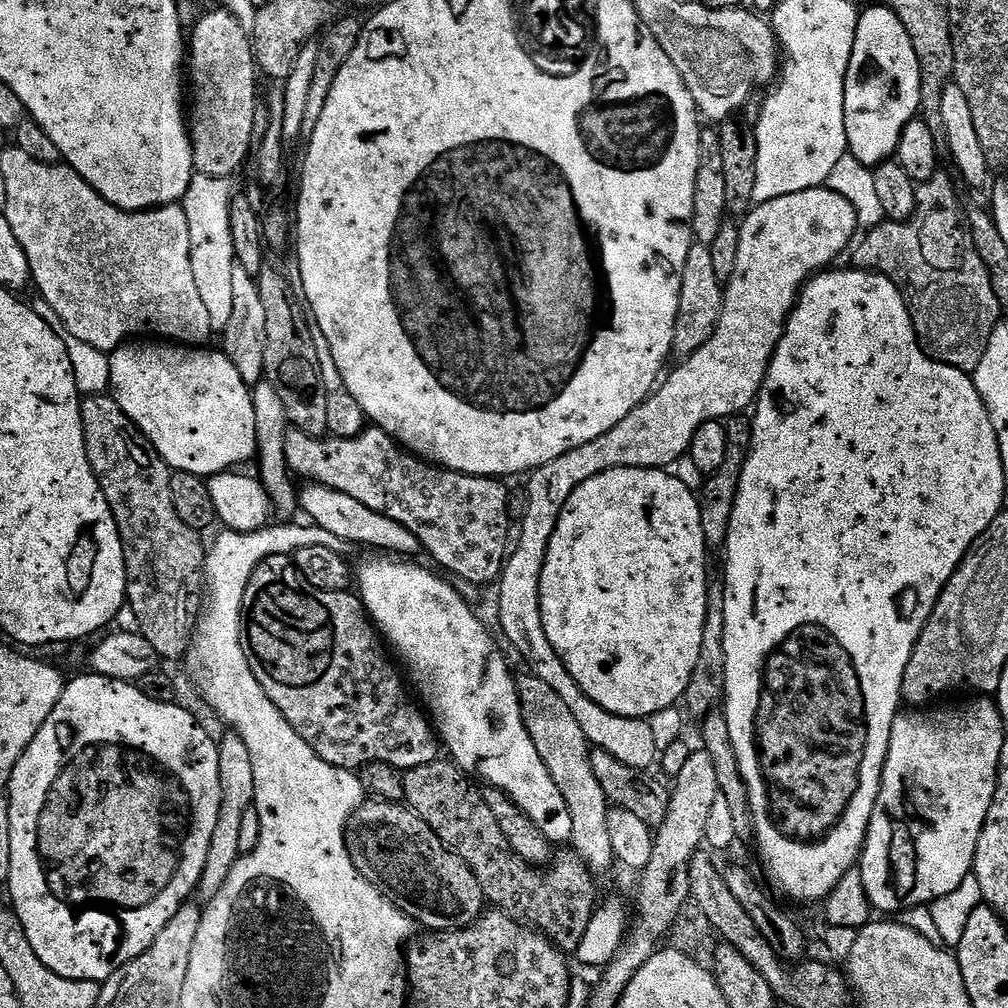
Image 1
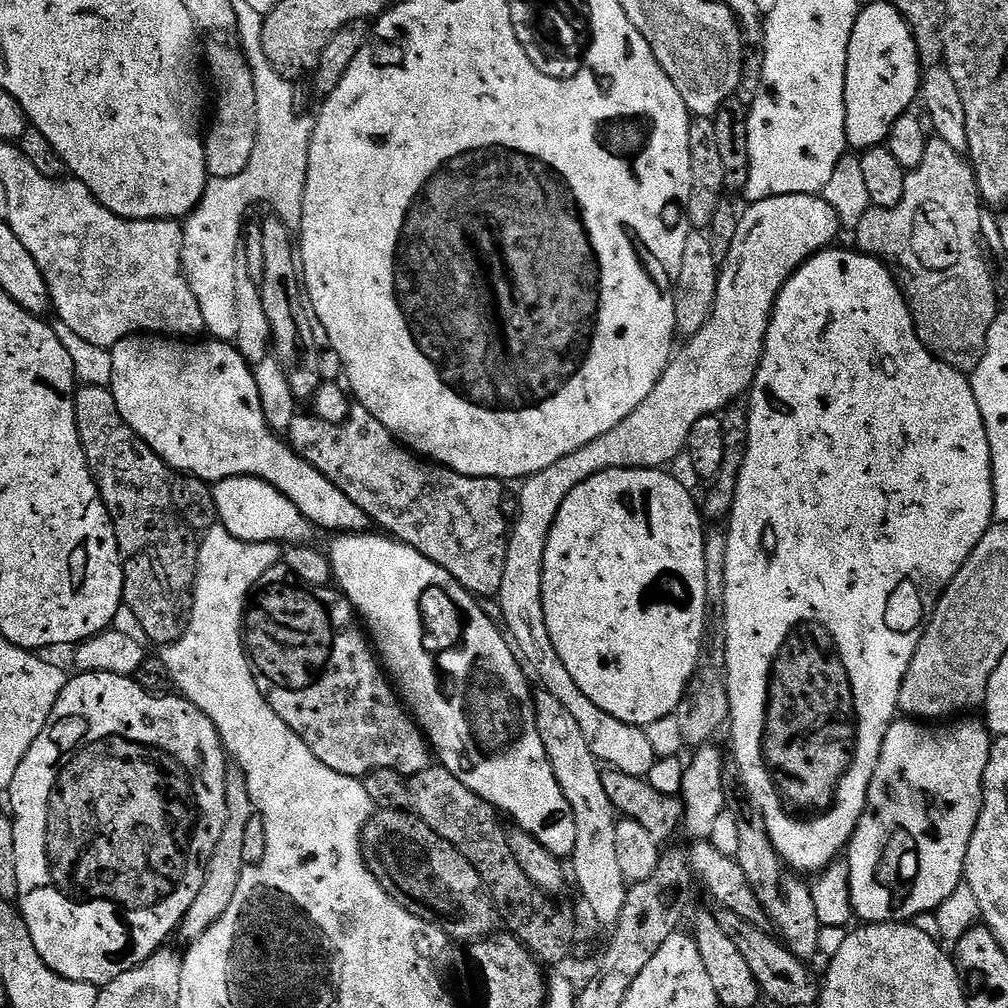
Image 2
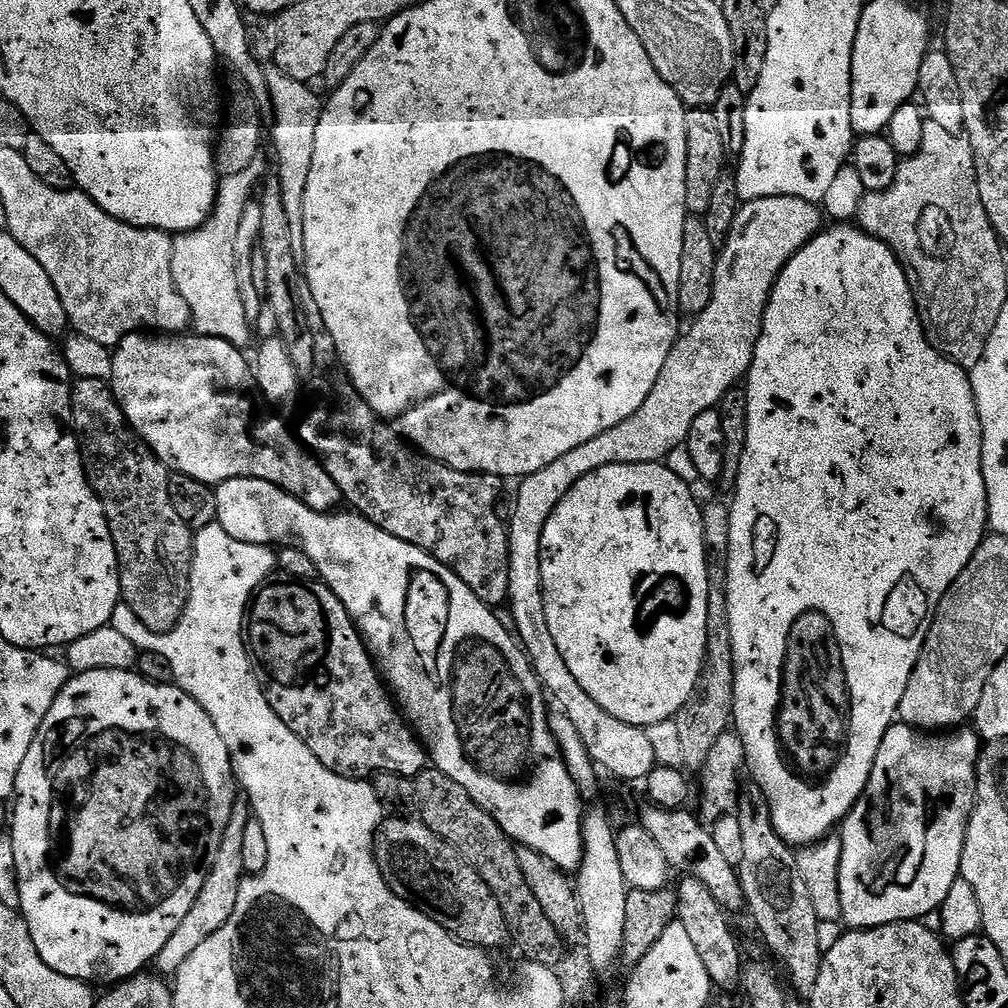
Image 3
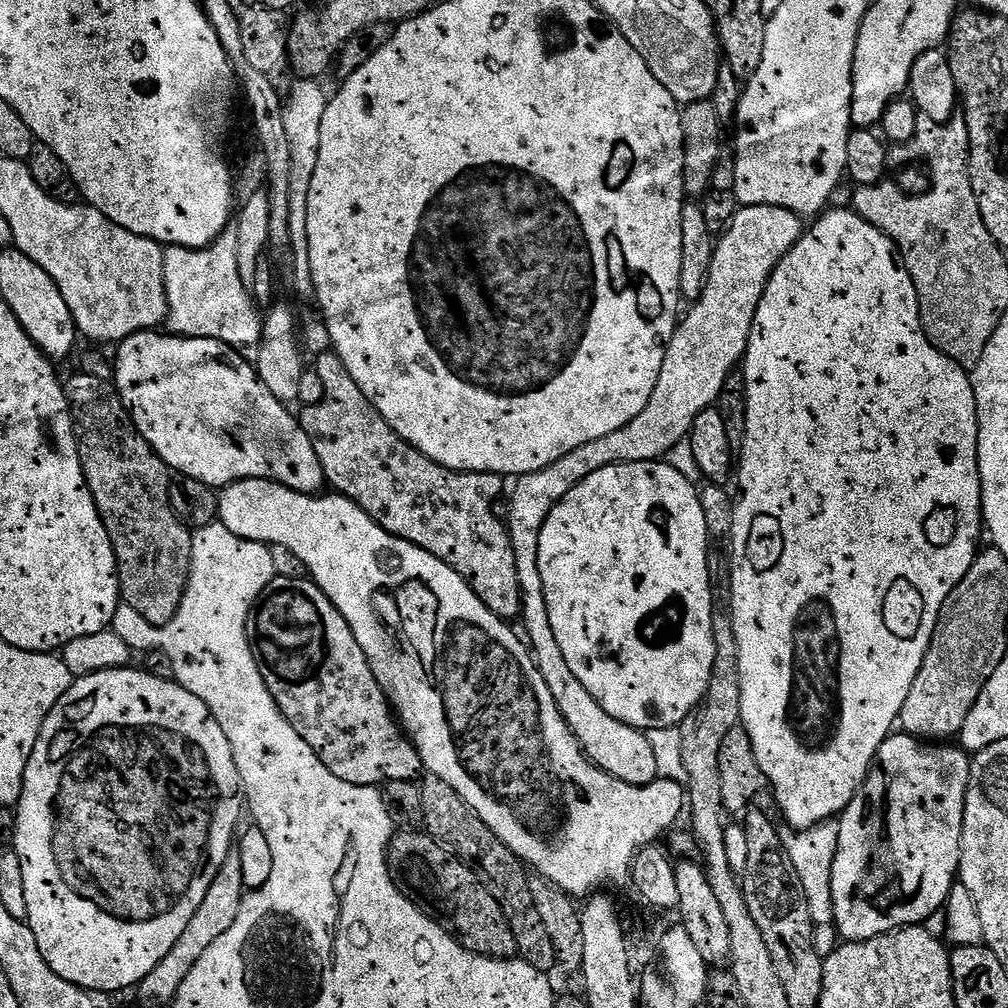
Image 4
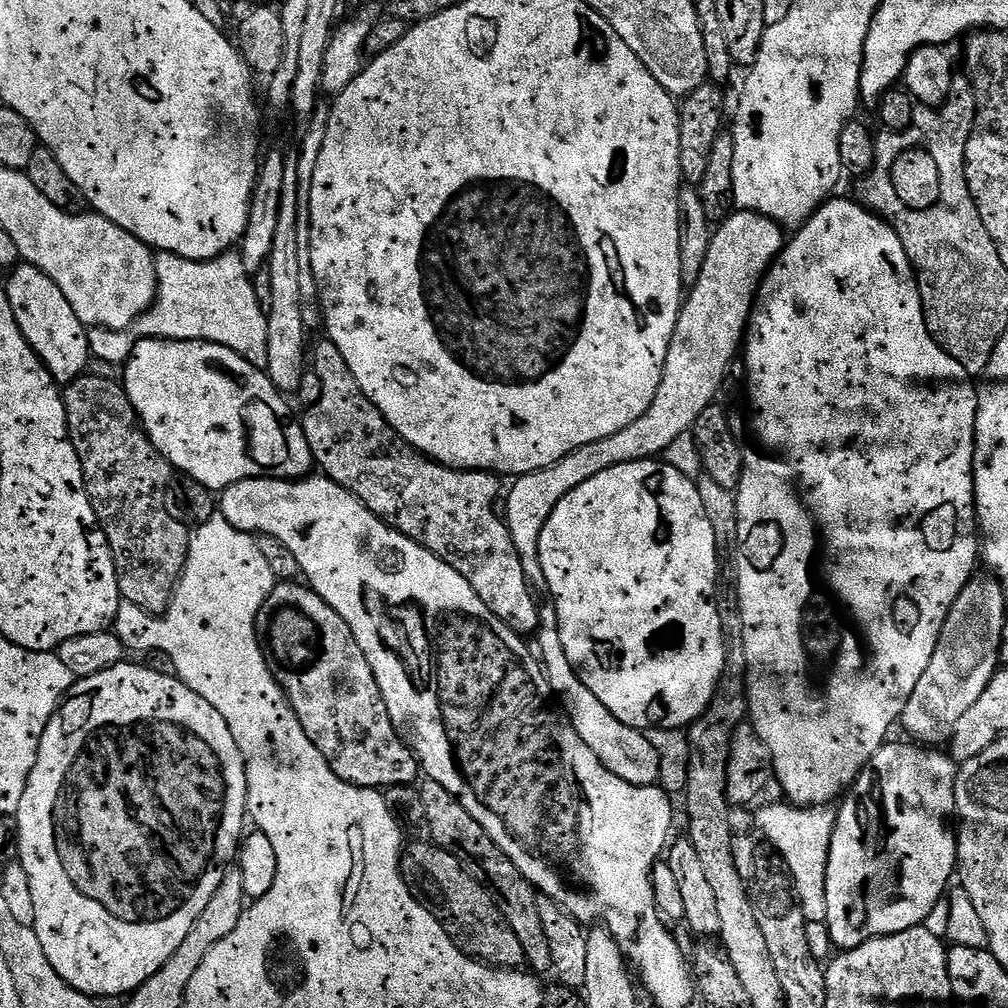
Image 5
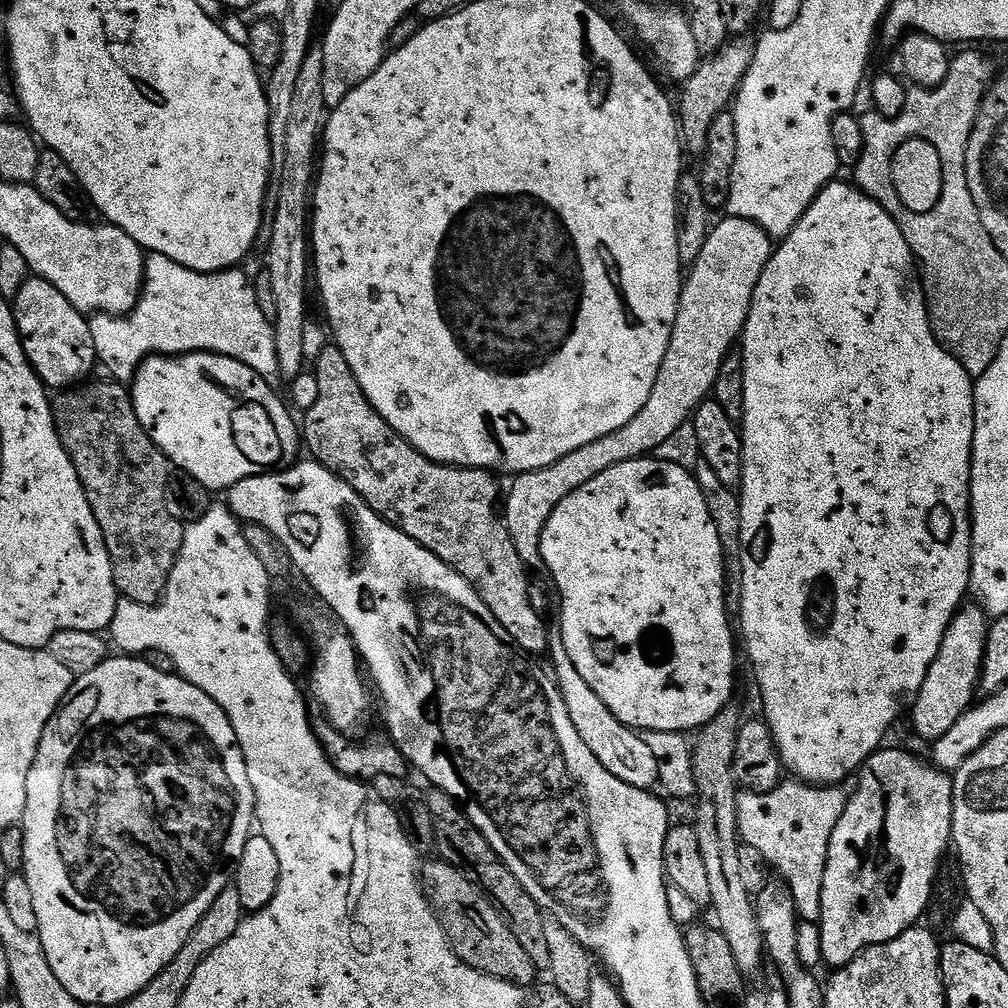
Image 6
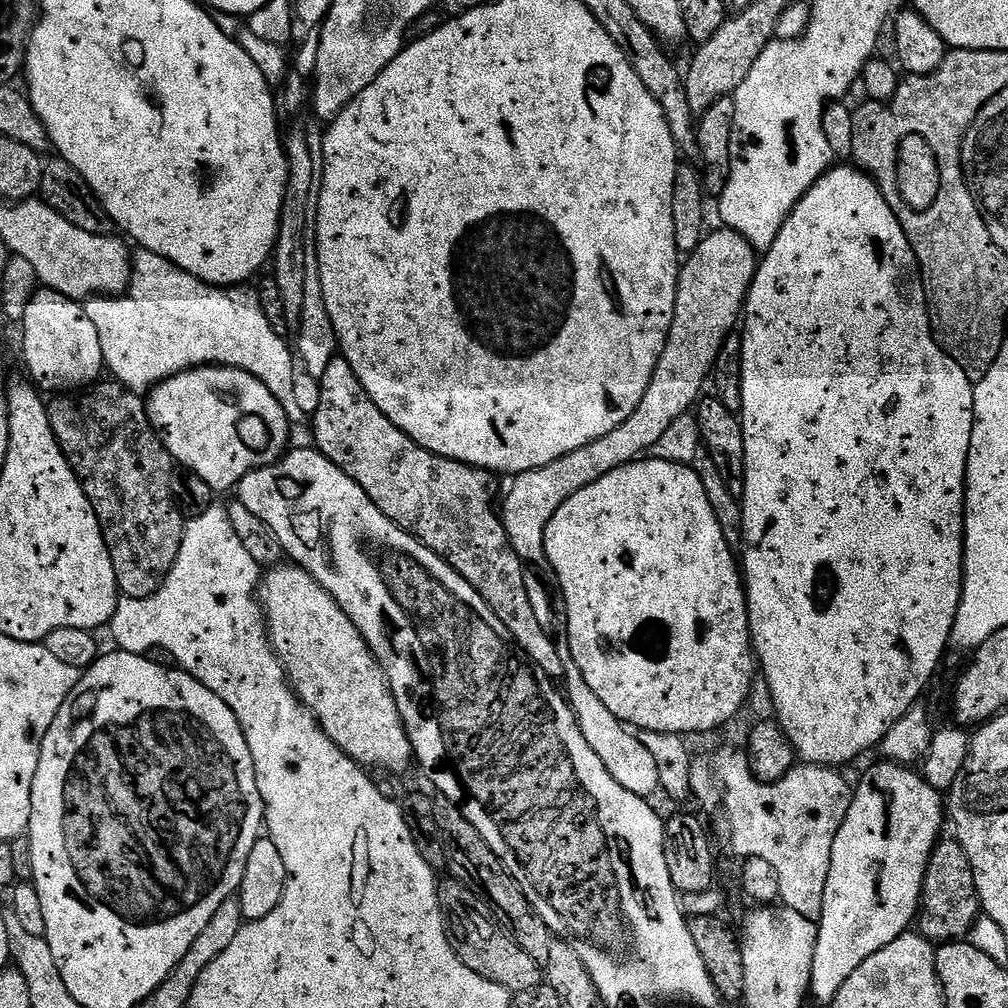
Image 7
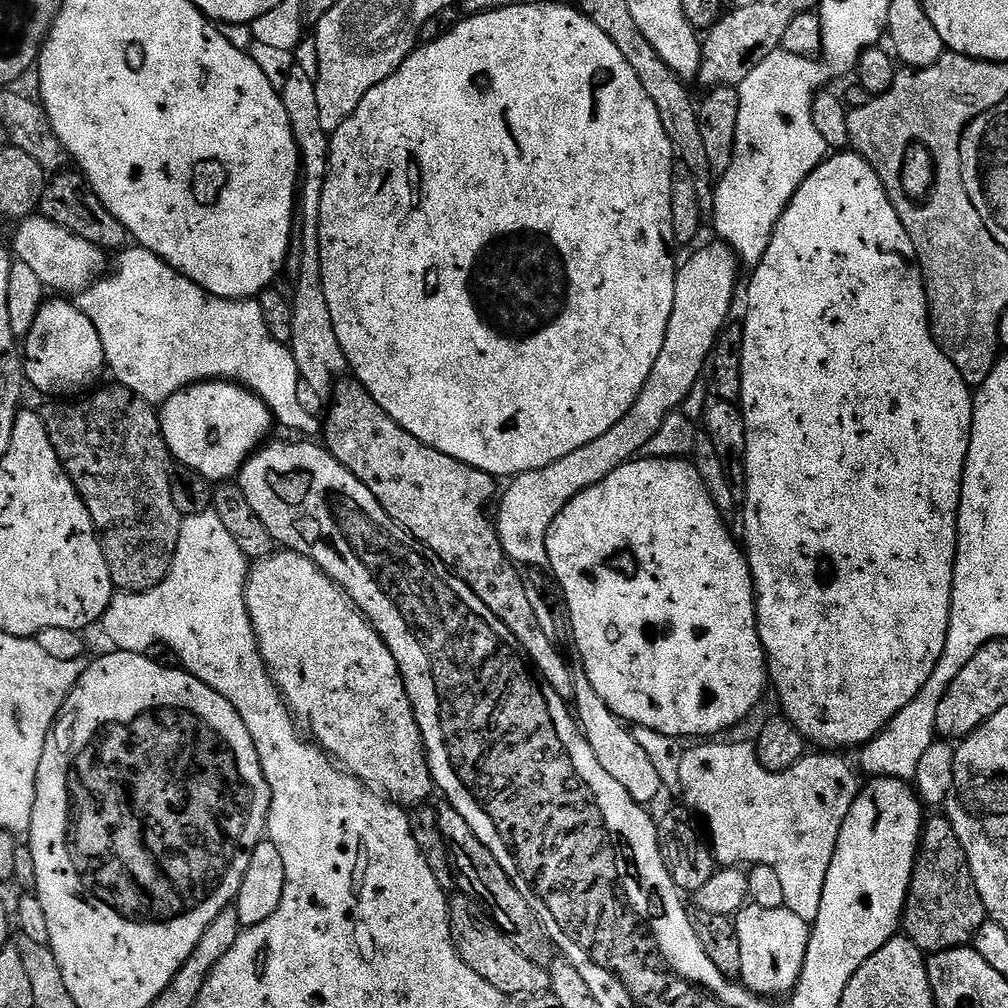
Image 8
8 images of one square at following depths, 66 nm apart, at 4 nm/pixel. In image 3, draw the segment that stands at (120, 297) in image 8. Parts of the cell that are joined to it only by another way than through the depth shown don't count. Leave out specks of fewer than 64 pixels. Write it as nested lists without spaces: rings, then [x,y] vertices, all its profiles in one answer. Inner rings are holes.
[[[256,166],[242,170],[242,174],[223,177],[216,189],[216,205],[212,207],[208,221],[192,232],[179,233],[172,242],[174,282],[182,298],[186,298],[186,306],[190,306],[191,327],[199,335],[222,338],[241,350],[247,349],[252,324],[246,318],[238,289],[234,243],[242,210],[246,210],[253,199],[261,180],[262,175]]]

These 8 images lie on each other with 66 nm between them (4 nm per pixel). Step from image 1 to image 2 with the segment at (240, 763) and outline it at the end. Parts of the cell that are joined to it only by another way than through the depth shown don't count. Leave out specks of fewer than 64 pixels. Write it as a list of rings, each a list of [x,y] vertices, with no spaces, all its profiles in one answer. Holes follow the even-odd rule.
[[[229,767],[226,778],[226,824],[222,826],[222,834],[218,837],[218,844],[214,846],[214,854],[210,854],[202,890],[198,890],[194,902],[190,905],[190,910],[186,910],[180,923],[178,936],[181,936],[184,942],[200,938],[214,922],[218,922],[218,918],[222,918],[226,906],[230,906],[230,898],[234,896],[238,878],[244,873],[246,867],[242,858],[242,849],[244,849],[246,839],[246,822],[250,822],[253,814],[248,779],[244,777],[244,773],[239,768]]]

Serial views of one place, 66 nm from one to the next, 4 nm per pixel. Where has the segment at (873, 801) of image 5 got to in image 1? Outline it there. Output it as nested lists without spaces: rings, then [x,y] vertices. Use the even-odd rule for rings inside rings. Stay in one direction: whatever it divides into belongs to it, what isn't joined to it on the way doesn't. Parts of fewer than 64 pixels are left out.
[[[972,698],[969,700],[972,701],[969,704],[962,705],[961,708],[940,708],[937,712],[928,712],[932,710],[904,710],[897,715],[892,727],[892,737],[886,754],[886,762],[882,770],[878,802],[874,806],[874,814],[870,818],[870,826],[864,839],[864,851],[860,853],[858,861],[862,886],[866,886],[866,898],[877,913],[893,912],[893,914],[899,914],[905,912],[908,908],[930,906],[938,898],[950,894],[950,890],[958,890],[958,886],[962,886],[962,882],[972,872],[978,838],[982,834],[982,826],[990,814],[990,806],[994,802],[996,773],[1000,771],[1002,746],[1006,742],[1006,736],[1004,736],[1006,721],[1000,717],[1000,710],[996,707],[995,699]]]

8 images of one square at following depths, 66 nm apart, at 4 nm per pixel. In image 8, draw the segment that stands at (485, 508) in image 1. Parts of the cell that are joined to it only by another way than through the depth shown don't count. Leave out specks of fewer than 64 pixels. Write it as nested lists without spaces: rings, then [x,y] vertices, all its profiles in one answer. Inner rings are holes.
[[[355,378],[344,379],[337,379],[331,389],[326,411],[322,416],[323,447],[328,449],[328,453],[335,460],[342,462],[342,466],[346,466],[346,470],[350,470],[350,474],[354,474],[354,478],[358,478],[358,482],[362,482],[362,486],[370,490],[370,494],[374,494],[382,510],[386,510],[388,517],[403,532],[414,537],[425,550],[442,561],[454,576],[466,582],[466,586],[470,586],[470,590],[474,590],[478,598],[482,598],[482,602],[494,614],[494,618],[498,618],[498,622],[502,622],[502,626],[510,630],[521,653],[536,669],[540,679],[546,681],[563,700],[571,701],[576,694],[572,685],[573,669],[570,670],[564,665],[559,650],[544,633],[544,628],[540,625],[540,616],[528,597],[528,588],[524,585],[523,578],[520,577],[521,569],[513,564],[504,552],[495,523],[484,513],[488,499],[492,495],[497,495],[497,481],[490,474],[474,466],[466,466],[466,462],[458,462],[458,458],[450,458],[450,454],[442,454],[418,442],[414,434],[402,430],[402,426],[398,426],[398,422],[394,422],[394,418],[390,418],[390,414],[386,414],[386,410],[382,410],[382,406],[378,406],[374,398],[370,398],[368,391]]]

